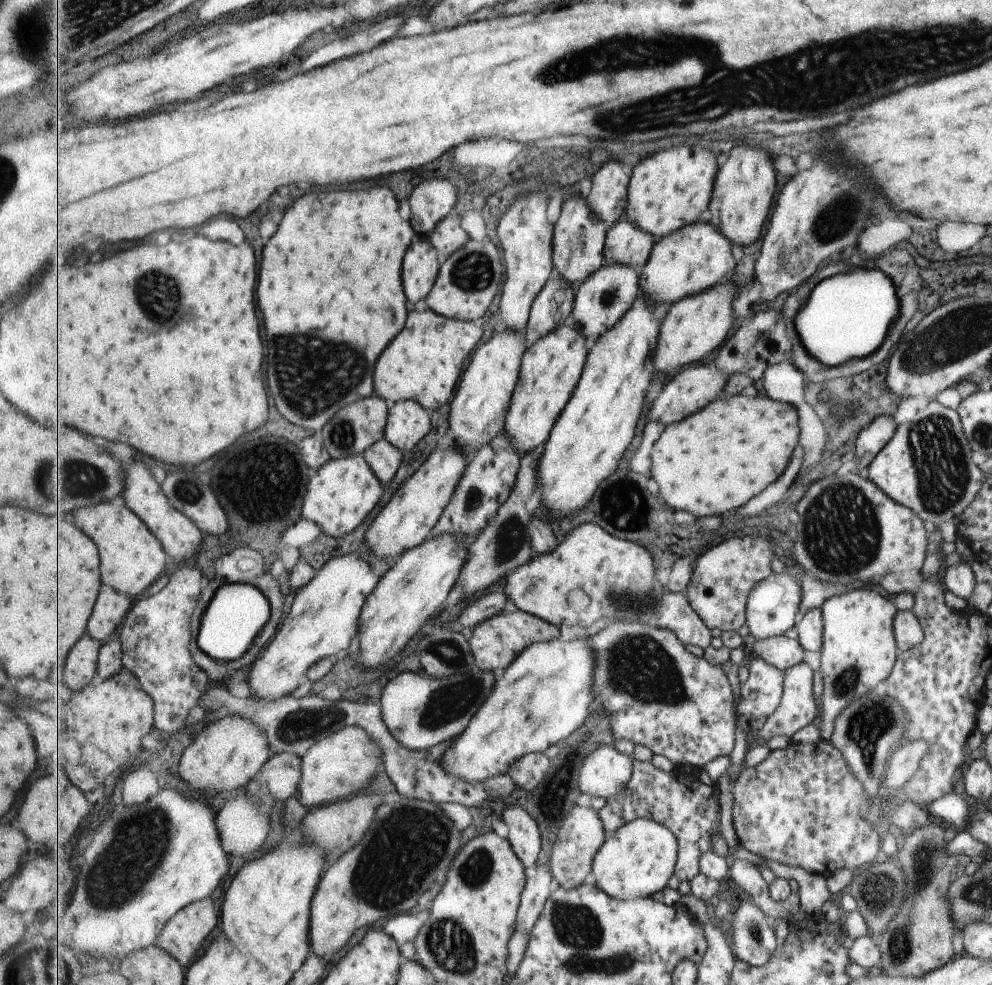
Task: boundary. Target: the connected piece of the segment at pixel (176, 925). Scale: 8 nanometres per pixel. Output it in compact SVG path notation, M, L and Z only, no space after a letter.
M211 898L198 900L182 908L159 935L156 945L174 956L184 967L200 956L199 948L219 924L219 914Z

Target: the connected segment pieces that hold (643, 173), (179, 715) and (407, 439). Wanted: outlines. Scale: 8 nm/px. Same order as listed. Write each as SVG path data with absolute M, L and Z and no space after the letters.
M687 146L659 152L647 160L641 160L632 170L626 213L635 227L653 234L657 240L665 239L682 228L697 224L709 210L715 178L719 166L713 152L701 146L693 148L693 156Z
M184 563L169 576L168 583L152 596L142 596L135 601L124 620L120 641L124 666L133 671L142 687L155 697L155 722L158 731L169 734L184 730L185 718L200 696L207 690L209 678L197 666L190 649L191 618L199 602L201 590L207 580L201 570Z
M416 400L399 401L390 409L385 438L403 453L409 453L431 432L430 413Z

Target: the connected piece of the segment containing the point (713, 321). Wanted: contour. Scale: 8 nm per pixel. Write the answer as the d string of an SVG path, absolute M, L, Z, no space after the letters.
M731 277L723 285L718 285L711 291L705 291L699 296L691 296L691 300L683 300L683 304L671 305L671 316L662 322L663 332L659 337L654 354L654 372L661 376L674 376L683 368L701 364L711 352L717 352L726 339L736 328L733 322L733 300L737 297L740 285Z

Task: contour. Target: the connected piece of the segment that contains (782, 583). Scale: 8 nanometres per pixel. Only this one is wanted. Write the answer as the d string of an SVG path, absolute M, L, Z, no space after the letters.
M773 574L763 579L751 591L747 605L747 626L750 634L757 639L766 639L785 634L789 628L797 625L801 604L801 586L789 574Z

